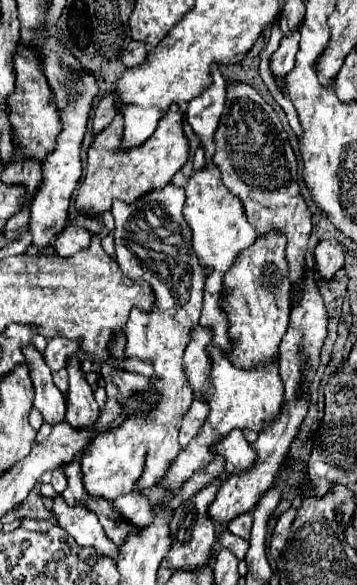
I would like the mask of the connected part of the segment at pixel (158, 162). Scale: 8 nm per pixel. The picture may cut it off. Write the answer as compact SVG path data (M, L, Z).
M173 104L167 114L159 120L157 130L151 138L147 138L141 146L135 146L131 150L121 150L123 146L123 116L117 114L113 122L95 136L95 140L89 146L87 152L87 168L85 178L81 180L81 186L77 190L75 204L81 212L97 216L111 208L111 202L115 198L123 202L133 202L141 194L155 190L157 186L165 186L171 182L173 174L183 168L183 164L189 160L189 140L183 130L183 112L179 104Z

